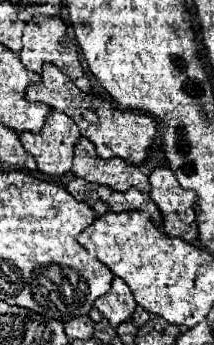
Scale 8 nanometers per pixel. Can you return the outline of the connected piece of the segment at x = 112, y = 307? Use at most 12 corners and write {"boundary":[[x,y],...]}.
{"boundary":[[114,278],[94,306],[116,328],[128,320],[136,300],[126,282]]}

